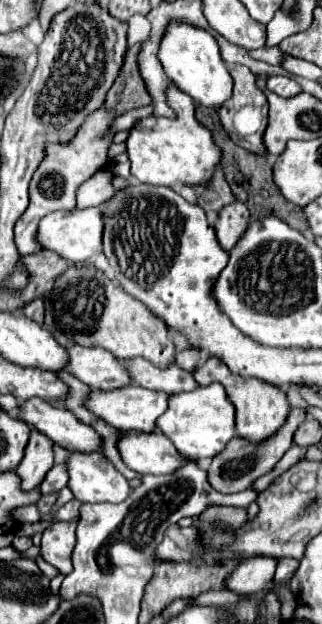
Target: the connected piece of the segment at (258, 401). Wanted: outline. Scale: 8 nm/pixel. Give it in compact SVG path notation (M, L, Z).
M216 360L218 364L202 364L194 370L194 378L198 382L220 382L226 388L228 400L236 408L236 432L242 438L248 438L250 442L262 442L264 438L272 436L286 420L288 416L288 398L286 392L278 386L268 386L268 382L260 382L258 378L242 378L236 376L224 366L224 362Z

